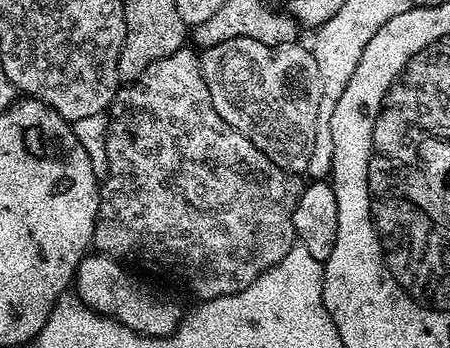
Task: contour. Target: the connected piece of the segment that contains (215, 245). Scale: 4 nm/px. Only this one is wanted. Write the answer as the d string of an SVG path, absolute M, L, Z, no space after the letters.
M183 47L176 50L172 55L149 65L144 75L140 75L125 87L119 88L118 94L114 96L114 102L109 107L108 116L108 173L100 189L98 218L94 224L92 242L93 248L99 254L112 257L119 263L135 261L146 269L167 273L168 276L175 277L180 284L187 285L198 299L211 301L217 297L244 291L244 287L252 284L264 270L271 269L273 265L280 263L284 255L288 255L288 251L296 244L294 212L304 188L303 178L299 174L289 173L276 167L276 163L272 163L272 159L268 159L264 151L257 149L249 139L240 135L240 131L236 131L231 125L224 123L224 119L220 119L216 107L212 107L212 95L208 95L208 83L204 83L199 54L193 48Z

